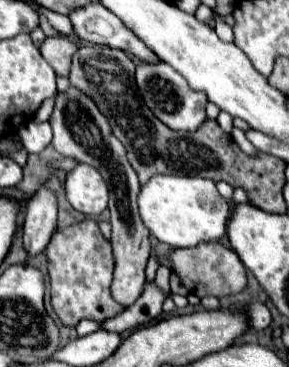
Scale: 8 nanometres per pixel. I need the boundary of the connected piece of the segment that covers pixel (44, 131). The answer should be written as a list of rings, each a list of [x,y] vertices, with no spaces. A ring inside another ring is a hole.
[[[29,121],[23,127],[19,127],[19,137],[29,153],[41,153],[51,143],[53,133],[49,121],[44,123]]]

